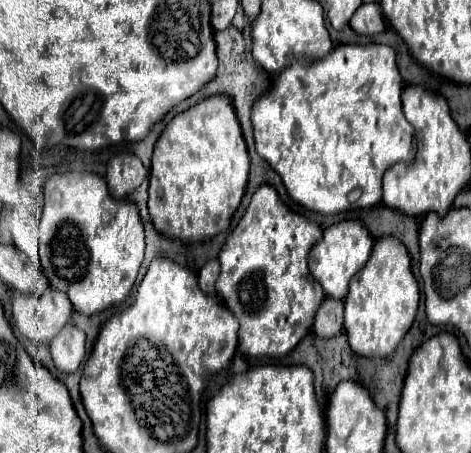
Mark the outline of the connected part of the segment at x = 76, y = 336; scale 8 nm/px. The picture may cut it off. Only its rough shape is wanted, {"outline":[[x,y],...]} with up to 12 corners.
{"outline":[[67,324],[51,344],[59,370],[85,360],[85,332]]}

